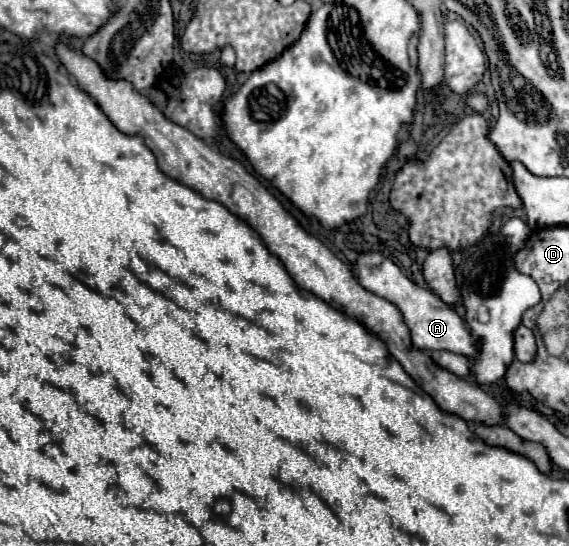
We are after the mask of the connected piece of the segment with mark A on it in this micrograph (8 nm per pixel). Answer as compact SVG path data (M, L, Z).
M364 252L358 256L358 260L354 264L354 274L356 274L358 282L368 292L374 292L374 294L386 298L388 302L392 302L394 306L398 306L398 310L402 312L402 318L410 330L414 348L418 348L418 350L448 350L448 352L464 354L470 358L476 356L478 344L470 336L470 330L466 328L464 320L454 312L454 308L446 306L430 290L416 286L410 278L406 278L402 274L402 270L390 258L386 258L380 252Z

